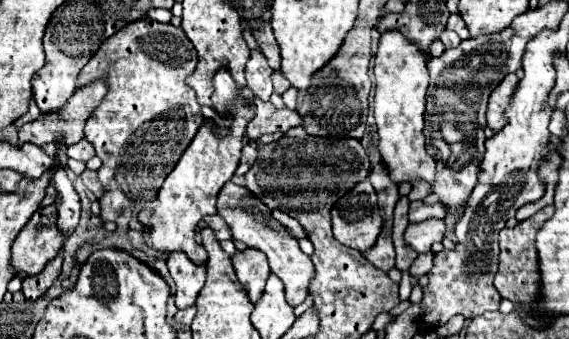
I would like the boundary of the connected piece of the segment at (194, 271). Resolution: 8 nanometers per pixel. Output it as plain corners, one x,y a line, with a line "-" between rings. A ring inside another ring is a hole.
182,251
172,253
168,259
170,275
176,283
176,307
186,309
196,303
196,297
206,281
204,265
194,265

